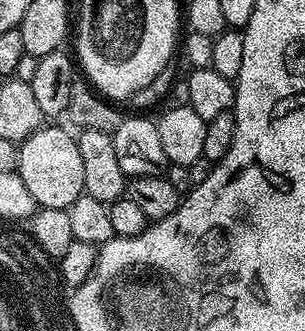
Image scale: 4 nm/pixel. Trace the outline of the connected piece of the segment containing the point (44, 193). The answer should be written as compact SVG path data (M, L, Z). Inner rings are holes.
M44 125L18 144L17 174L21 181L25 181L25 189L33 193L39 207L67 209L73 205L73 201L77 201L79 195L83 194L85 177L81 166L81 152L77 150L76 136L66 126L64 127Z

